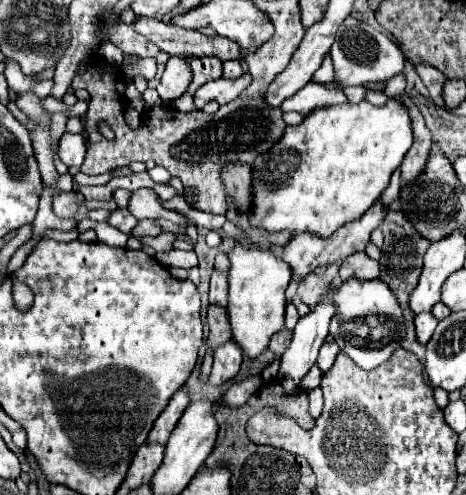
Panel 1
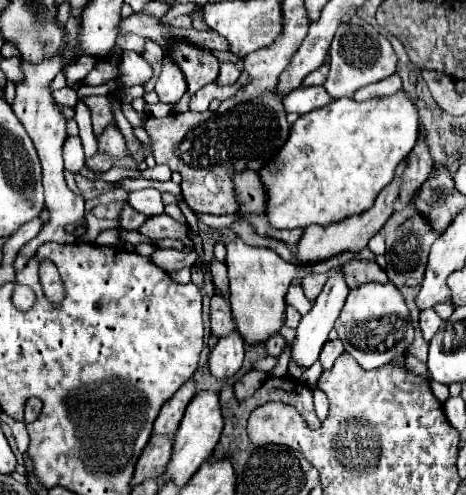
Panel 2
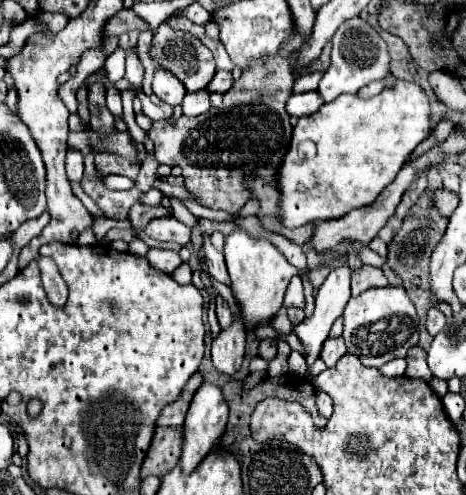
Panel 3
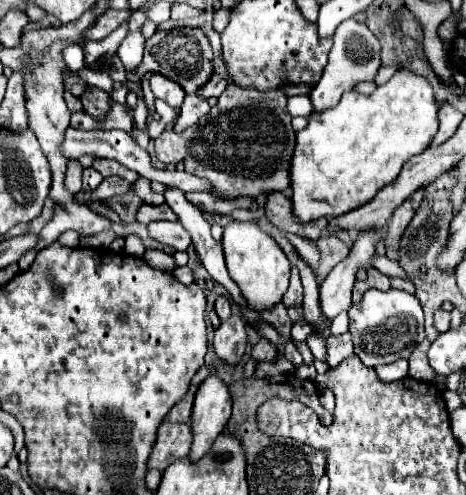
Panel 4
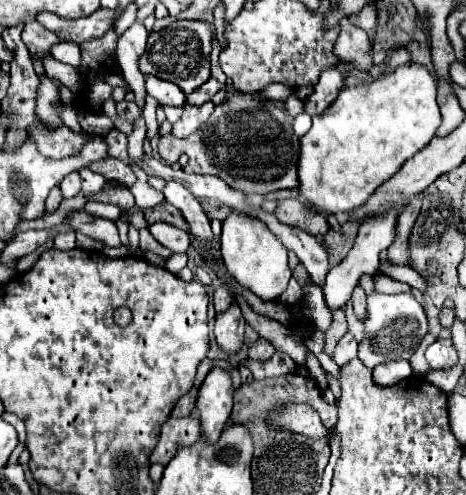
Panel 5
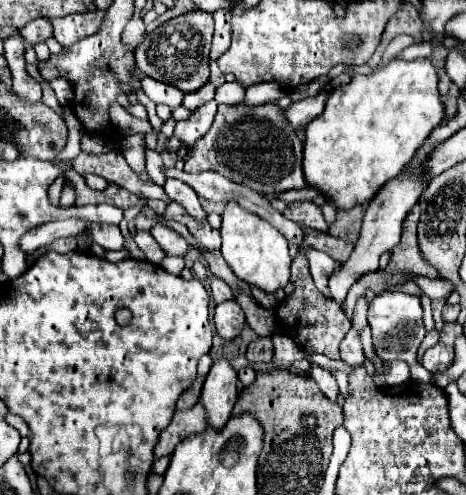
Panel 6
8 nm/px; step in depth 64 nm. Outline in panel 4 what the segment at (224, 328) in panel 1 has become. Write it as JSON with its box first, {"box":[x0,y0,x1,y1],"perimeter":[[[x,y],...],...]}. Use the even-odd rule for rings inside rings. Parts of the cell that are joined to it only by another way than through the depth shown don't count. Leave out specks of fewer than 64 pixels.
{"box":[216,296,230,322],"perimeter":[[[218,296],[216,298],[216,314],[218,314],[218,318],[224,322],[224,320],[228,320],[228,314],[230,314],[230,300],[228,300],[228,296]]]}

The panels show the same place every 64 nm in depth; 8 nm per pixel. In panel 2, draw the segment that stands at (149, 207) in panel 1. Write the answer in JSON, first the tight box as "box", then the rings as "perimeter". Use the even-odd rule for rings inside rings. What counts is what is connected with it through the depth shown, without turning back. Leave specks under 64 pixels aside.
{"box":[128,188,164,216],"perimeter":[[[144,188],[144,190],[130,192],[128,204],[130,204],[136,212],[146,214],[146,216],[156,216],[156,214],[162,214],[162,212],[164,212],[164,204],[162,204],[160,192],[154,190],[154,188]]]}

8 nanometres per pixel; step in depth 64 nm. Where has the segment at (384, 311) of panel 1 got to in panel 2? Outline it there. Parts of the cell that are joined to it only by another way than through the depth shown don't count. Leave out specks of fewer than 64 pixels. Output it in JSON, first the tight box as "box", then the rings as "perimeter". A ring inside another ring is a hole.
{"box":[334,282,414,370],"perimeter":[[[366,282],[356,288],[350,288],[344,308],[334,324],[334,330],[338,332],[338,338],[344,344],[344,350],[364,368],[374,370],[382,364],[388,364],[396,356],[406,354],[408,344],[414,340],[414,328],[410,324],[408,306],[404,304],[404,298],[400,290],[394,288],[394,284],[386,282]]]}

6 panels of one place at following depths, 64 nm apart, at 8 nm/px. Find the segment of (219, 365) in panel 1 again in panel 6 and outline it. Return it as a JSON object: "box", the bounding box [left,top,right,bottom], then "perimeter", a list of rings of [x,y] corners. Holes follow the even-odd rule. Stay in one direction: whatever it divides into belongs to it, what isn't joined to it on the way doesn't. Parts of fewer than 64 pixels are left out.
{"box":[214,300,246,342],"perimeter":[[[228,300],[220,306],[216,306],[216,314],[214,314],[216,334],[220,338],[224,338],[226,342],[232,342],[236,336],[240,336],[244,324],[246,324],[244,310],[240,308],[240,304],[236,300]]]}

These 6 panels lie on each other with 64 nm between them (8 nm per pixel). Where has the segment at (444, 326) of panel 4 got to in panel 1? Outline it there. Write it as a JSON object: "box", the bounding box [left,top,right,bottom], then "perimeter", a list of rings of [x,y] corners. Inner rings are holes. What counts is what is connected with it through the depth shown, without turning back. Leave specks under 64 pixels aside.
{"box":[414,312,438,344],"perimeter":[[[422,312],[422,314],[414,316],[416,338],[418,338],[418,342],[420,342],[420,344],[426,344],[426,342],[430,340],[430,336],[432,336],[432,332],[434,332],[436,324],[438,324],[438,322],[434,320],[434,316],[432,316],[430,312]]]}

